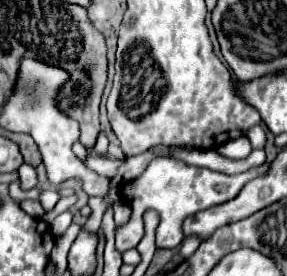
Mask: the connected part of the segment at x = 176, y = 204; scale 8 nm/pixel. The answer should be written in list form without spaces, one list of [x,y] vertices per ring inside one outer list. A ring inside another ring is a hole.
[[[166,156],[152,158],[152,162],[146,166],[146,170],[138,178],[134,178],[132,182],[124,182],[120,186],[120,194],[124,202],[132,208],[132,216],[126,224],[116,228],[116,250],[124,252],[128,248],[136,248],[136,244],[144,236],[146,210],[156,210],[160,216],[160,224],[156,228],[156,246],[164,249],[177,248],[184,238],[182,223],[184,218],[188,218],[188,214],[196,214],[204,208],[232,200],[248,180],[264,174],[266,170],[268,170],[268,164],[262,164],[260,168],[238,174],[238,176],[226,176],[208,168],[188,166],[186,162],[180,162],[176,158],[166,158]]]

